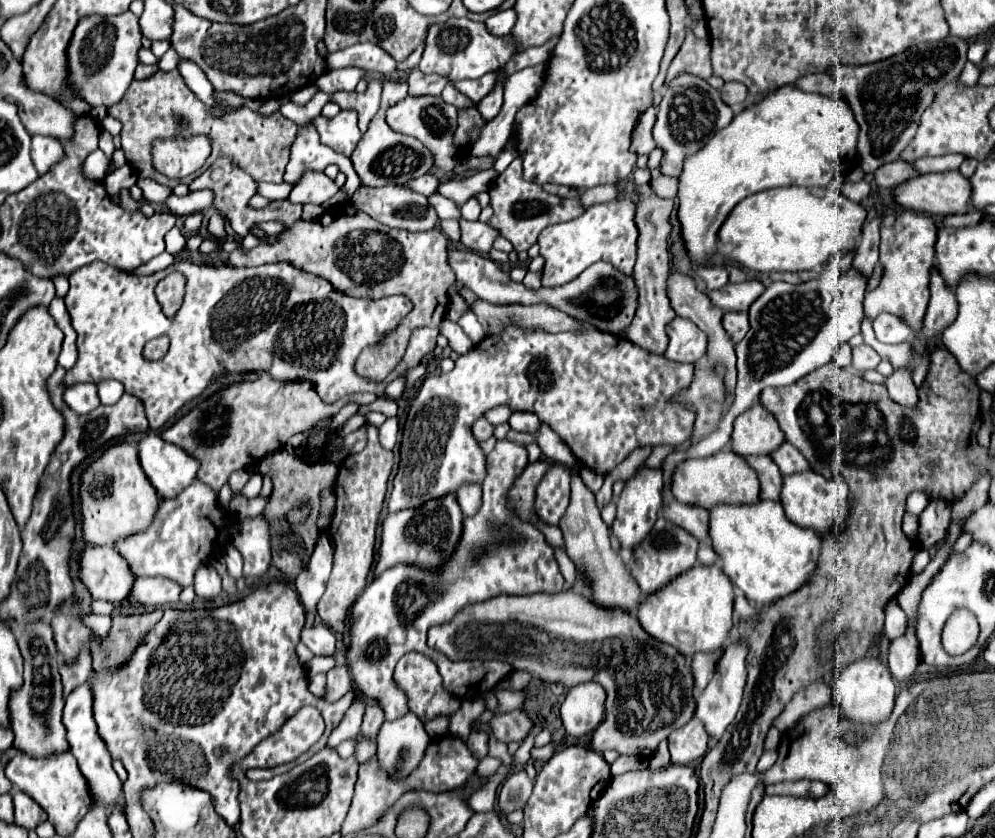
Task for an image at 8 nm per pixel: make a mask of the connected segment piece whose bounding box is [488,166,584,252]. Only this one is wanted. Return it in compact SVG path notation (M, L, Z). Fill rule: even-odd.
M508 166L498 176L498 180L488 190L488 194L491 200L490 205L494 210L494 216L488 223L500 232L500 236L512 242L516 252L528 250L546 226L578 218L584 212L584 208L580 206L580 200L558 198L558 196L544 192L540 186L532 186L532 182L524 182L522 166Z

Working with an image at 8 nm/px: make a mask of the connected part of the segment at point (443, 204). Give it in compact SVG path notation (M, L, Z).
M432 194L432 196L428 196L428 202L434 206L440 220L444 220L444 218L460 220L460 210L452 200L448 200L448 198L440 196L440 194Z

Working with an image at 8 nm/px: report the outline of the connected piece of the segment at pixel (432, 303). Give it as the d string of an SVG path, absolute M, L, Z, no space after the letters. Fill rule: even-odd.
M342 202L332 206L322 214L318 222L296 222L290 230L286 230L280 240L272 246L260 244L252 248L250 254L230 254L228 266L246 268L246 266L262 266L288 262L304 272L316 274L328 280L336 290L356 296L356 298L384 298L392 294L404 294L414 304L414 318L406 318L396 332L384 338L382 346L370 346L356 360L356 374L380 382L384 380L402 360L408 338L414 328L438 328L444 318L448 304L448 288L456 282L452 270L446 264L446 248L448 242L440 230L428 232L406 232L398 228L388 228L362 210L356 210L352 202ZM332 272L336 272L336 280L332 280Z

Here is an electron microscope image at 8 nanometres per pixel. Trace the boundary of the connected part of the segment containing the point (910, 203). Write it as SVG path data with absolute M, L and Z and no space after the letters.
M958 170L940 172L940 174L922 174L918 178L904 182L902 186L898 186L894 190L894 194L896 194L896 200L904 208L910 208L910 210L916 210L916 212L930 212L930 214L948 216L948 214L968 214L968 212L978 210L972 204L972 184Z

